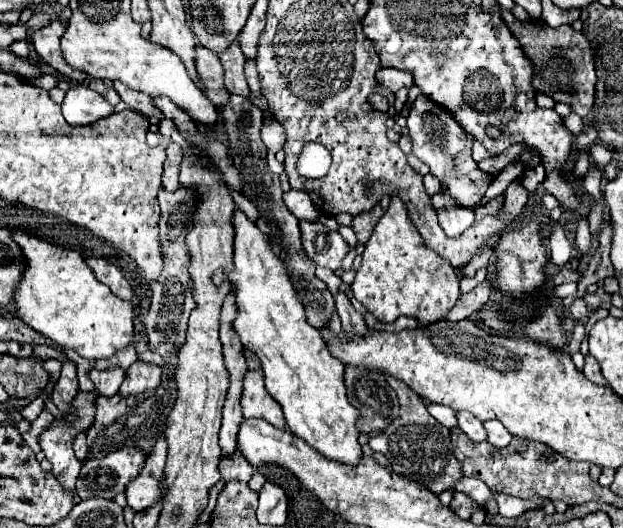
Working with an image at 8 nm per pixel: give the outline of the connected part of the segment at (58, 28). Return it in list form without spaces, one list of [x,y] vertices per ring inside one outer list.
[[[54,19],[48,27],[42,27],[38,31],[32,33],[32,45],[36,49],[36,53],[52,67],[56,69],[60,75],[72,79],[72,81],[78,81],[82,83],[86,79],[84,73],[76,73],[62,57],[62,51],[60,51],[60,37],[64,35],[64,29],[66,29],[66,23],[62,19]]]

